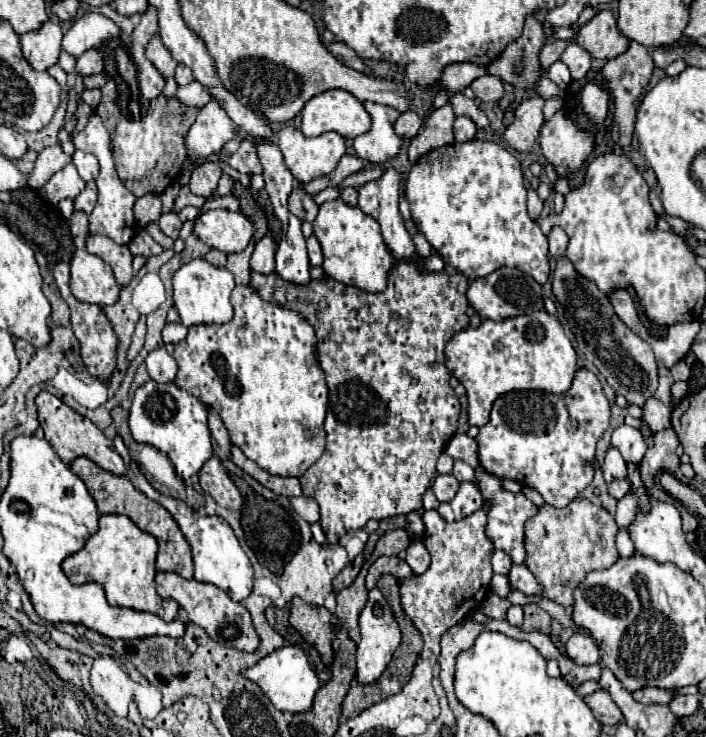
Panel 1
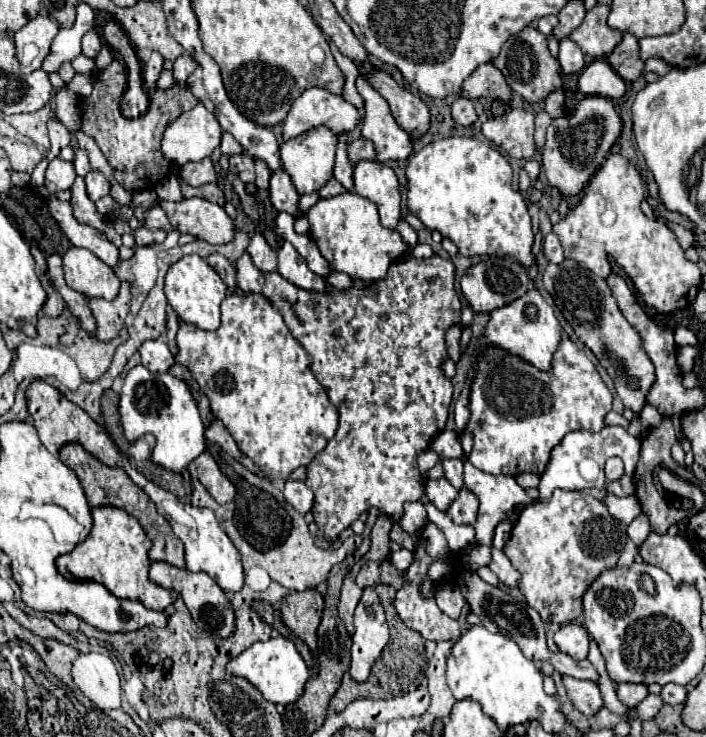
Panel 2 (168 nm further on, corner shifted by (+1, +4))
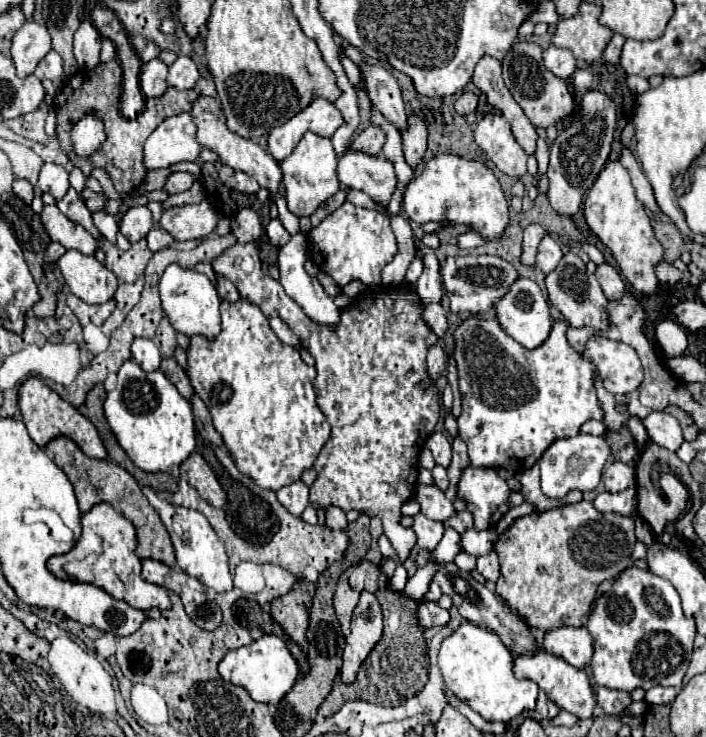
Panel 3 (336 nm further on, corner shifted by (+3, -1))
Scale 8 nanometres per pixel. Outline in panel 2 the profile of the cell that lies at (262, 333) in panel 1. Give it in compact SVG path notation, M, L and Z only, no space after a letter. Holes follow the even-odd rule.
M234 292L234 294L226 296L224 302L222 302L222 324L220 324L218 330L208 332L208 330L202 330L202 328L194 326L194 324L182 322L182 324L180 324L180 330L178 330L178 334L176 334L176 344L178 344L176 362L182 364L182 366L186 366L186 368L190 370L190 374L194 376L194 380L198 382L198 386L202 388L202 392L210 398L212 412L216 414L216 418L228 428L228 432L232 434L232 438L236 440L236 444L240 446L240 450L242 450L248 458L252 458L252 462L254 462L256 466L260 466L260 470L266 472L266 478L286 482L288 476L290 476L290 472L294 472L298 466L306 466L306 464L326 446L326 442L336 434L336 428L338 428L336 408L334 408L332 402L328 400L324 386L322 386L322 384L318 382L318 378L312 374L308 352L306 352L304 346L290 334L290 330L286 328L286 324L284 324L284 320L282 320L280 312L278 312L278 310L270 304L270 300L264 298L262 294L252 294L252 292L250 292L250 294L238 294L238 292Z

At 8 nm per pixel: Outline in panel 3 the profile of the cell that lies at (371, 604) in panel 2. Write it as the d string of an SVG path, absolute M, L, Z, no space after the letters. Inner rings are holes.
M362 591L352 615L352 631L344 645L344 665L340 677L344 683L354 683L362 661L382 637L382 609L374 593Z

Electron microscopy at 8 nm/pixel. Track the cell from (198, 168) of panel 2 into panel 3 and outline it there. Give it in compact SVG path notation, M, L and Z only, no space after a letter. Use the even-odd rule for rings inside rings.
M172 173L168 179L166 179L166 185L164 185L164 191L166 193L180 193L180 191L186 191L190 189L194 183L194 175L190 173Z

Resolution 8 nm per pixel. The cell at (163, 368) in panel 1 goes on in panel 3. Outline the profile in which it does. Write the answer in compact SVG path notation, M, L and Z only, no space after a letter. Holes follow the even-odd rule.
M134 339L132 341L132 359L144 369L144 371L156 371L160 367L160 361L162 361L162 355L158 351L158 347L150 341L150 339Z

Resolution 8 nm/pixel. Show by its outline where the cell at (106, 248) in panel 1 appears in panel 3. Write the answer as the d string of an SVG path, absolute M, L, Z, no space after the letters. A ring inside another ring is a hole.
M46 205L40 217L50 239L60 243L64 249L76 249L86 255L92 255L98 249L98 241L82 225L60 213L56 205Z

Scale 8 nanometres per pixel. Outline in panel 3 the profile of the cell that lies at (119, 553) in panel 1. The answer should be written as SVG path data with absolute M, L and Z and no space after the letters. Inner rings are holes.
M98 503L88 513L82 515L82 535L76 545L64 553L48 559L48 569L58 579L76 579L82 583L92 583L104 589L114 599L126 601L134 609L148 611L152 607L164 611L170 609L172 603L168 599L168 589L148 583L140 577L140 559L134 553L136 549L136 529L134 525L122 517L110 503Z

